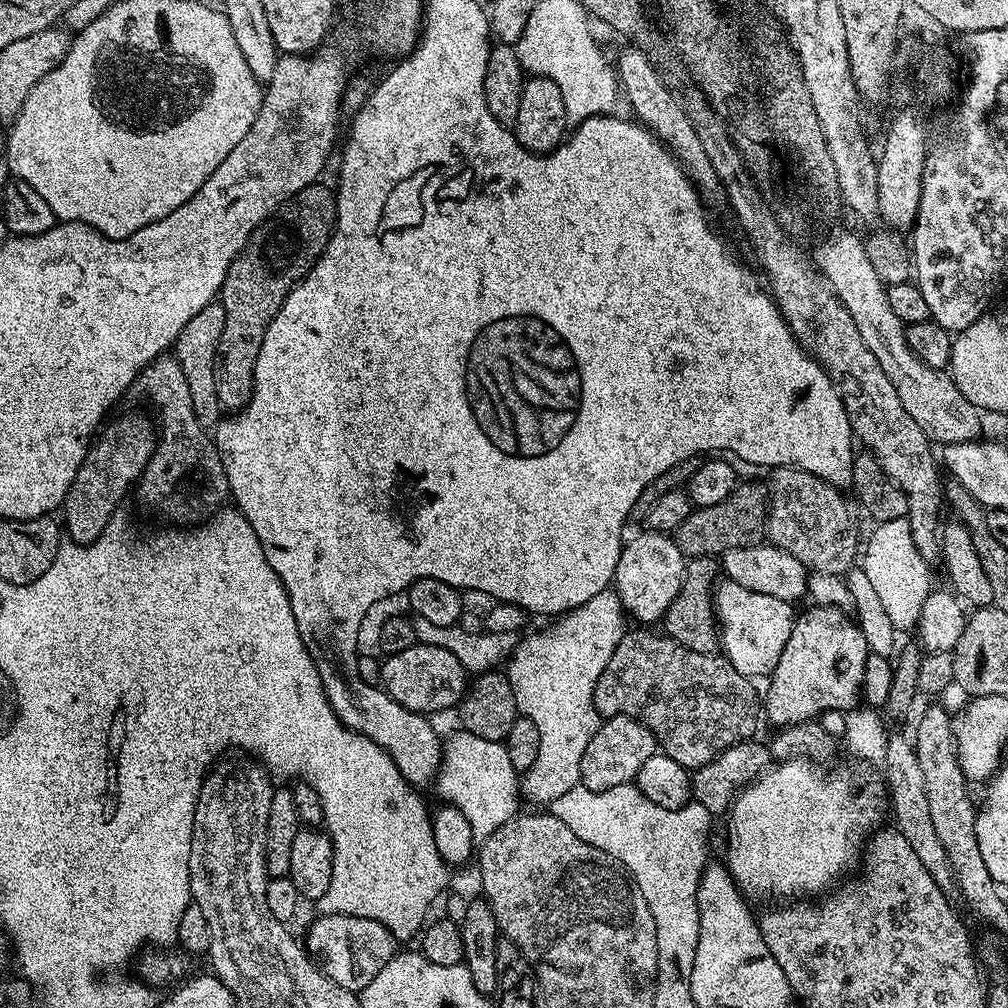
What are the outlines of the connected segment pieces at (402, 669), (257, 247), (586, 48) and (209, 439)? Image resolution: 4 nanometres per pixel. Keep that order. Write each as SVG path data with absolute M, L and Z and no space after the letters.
M417 643L410 650L387 657L380 666L380 684L383 691L398 701L406 710L421 714L455 709L463 700L470 683L469 673L449 650L439 646Z
M317 182L298 190L298 194L290 197L275 214L268 217L264 223L259 224L252 237L246 242L244 249L234 258L218 297L219 304L225 308L225 326L222 329L221 338L218 340L213 374L217 400L221 409L239 410L248 405L252 397L254 366L258 358L258 350L262 346L262 338L266 334L274 314L278 314L282 302L286 302L290 290L309 272L314 266L314 262L324 252L335 228L336 193L331 187L328 189L324 182Z
M576 6L565 12L552 12L543 16L540 10L530 14L522 36L514 45L518 62L528 76L550 78L562 90L569 121L581 124L591 116L611 113L618 100L618 77L611 59L604 57L602 49L592 37L592 28L587 24L589 13Z
M165 354L149 362L136 377L134 392L152 403L158 421L156 448L134 492L146 507L161 512L168 519L165 521L173 525L195 526L209 519L223 505L220 503L229 499L228 479L213 437L195 417L185 375L176 357Z

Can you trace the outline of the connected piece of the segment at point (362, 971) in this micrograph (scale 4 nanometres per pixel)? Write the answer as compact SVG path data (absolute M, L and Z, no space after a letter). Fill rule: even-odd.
M329 912L317 915L317 917L317 920L308 928L307 951L318 961L324 975L329 980L338 982L338 986L346 990L359 994L363 988L370 986L371 980L382 970L382 966L386 966L386 962L390 962L398 951L398 942L390 934L390 930L386 930L382 922L374 922L374 918L358 918Z

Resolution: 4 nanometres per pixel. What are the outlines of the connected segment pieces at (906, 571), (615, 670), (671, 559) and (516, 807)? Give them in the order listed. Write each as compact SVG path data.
M905 518L882 520L875 525L862 548L862 571L874 585L874 591L890 622L894 622L897 630L915 629L918 618L922 614L922 602L934 591L932 572L929 561L918 554L918 546L914 546L914 538L910 534L910 526Z
M625 631L594 686L592 701L601 717L629 716L642 722L654 734L659 751L689 770L701 768L730 746L757 735L758 692L756 696L756 688L752 685L755 683L749 677L738 674L723 655L698 654L659 631L640 631L644 632Z
M640 530L640 533L632 541L625 543L620 550L618 566L616 567L616 579L614 581L614 591L620 597L620 605L624 607L625 613L636 620L641 620L641 625L652 626L655 622L663 621L666 610L674 598L678 598L678 590L684 581L684 566L686 557L684 552L677 546L675 539L671 535L663 532L649 532Z
M456 730L442 744L440 770L434 788L440 791L441 801L457 808L470 824L473 837L483 838L494 834L498 826L510 822L521 811L520 776L510 763L506 746L498 740L478 738L463 730Z

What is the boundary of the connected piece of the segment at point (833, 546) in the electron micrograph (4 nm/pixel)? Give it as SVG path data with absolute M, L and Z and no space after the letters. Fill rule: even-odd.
M773 468L770 476L767 539L775 548L794 554L811 571L844 576L855 560L857 563L862 548L862 536L856 533L856 520L844 497L847 495L822 478L797 468Z

